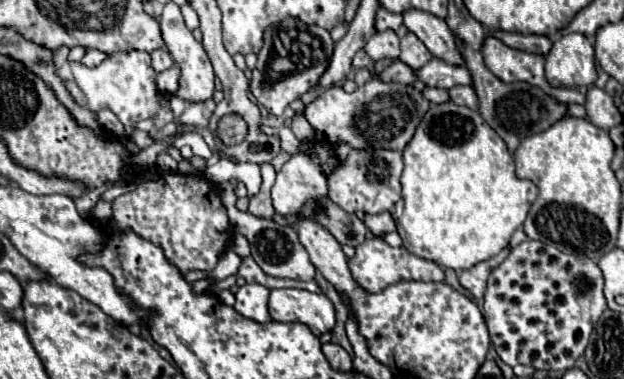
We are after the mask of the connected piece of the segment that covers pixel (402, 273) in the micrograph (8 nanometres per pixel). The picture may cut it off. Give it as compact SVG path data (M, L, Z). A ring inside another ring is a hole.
M371 238L359 244L355 248L355 256L349 258L349 270L351 270L353 280L369 294L383 292L387 286L405 282L405 280L419 280L419 282L443 282L445 280L443 270L435 262L417 258L409 254L405 248L393 248L383 238Z

